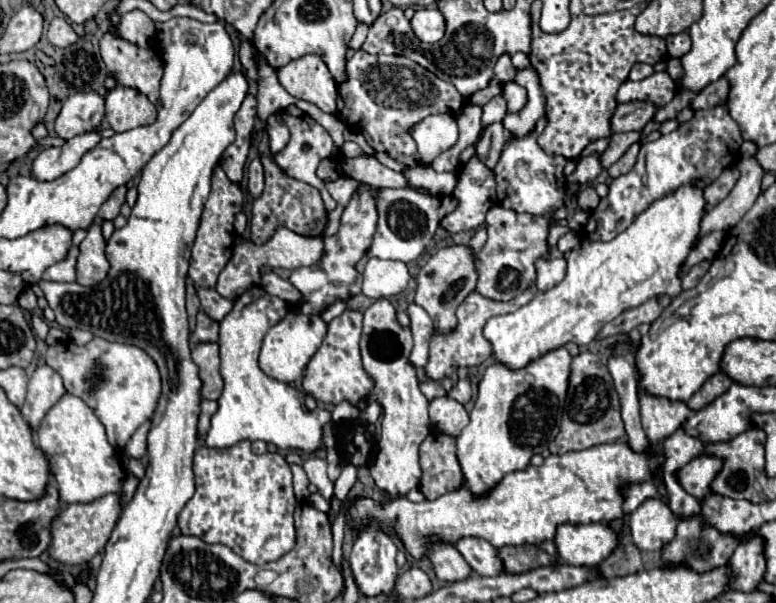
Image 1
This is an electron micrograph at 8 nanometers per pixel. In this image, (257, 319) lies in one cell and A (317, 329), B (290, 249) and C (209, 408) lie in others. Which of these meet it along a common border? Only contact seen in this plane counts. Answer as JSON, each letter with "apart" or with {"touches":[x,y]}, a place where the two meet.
{"A":{"touches":[259,354]},"B":{"touches":[246,290]},"C":{"touches":[210,419]}}

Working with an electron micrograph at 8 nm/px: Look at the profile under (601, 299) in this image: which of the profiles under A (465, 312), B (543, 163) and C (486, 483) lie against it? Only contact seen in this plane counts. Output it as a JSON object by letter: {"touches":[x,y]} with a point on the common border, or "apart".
{"A":{"touches":[498,315]},"B":"apart","C":{"touches":[528,364]}}

